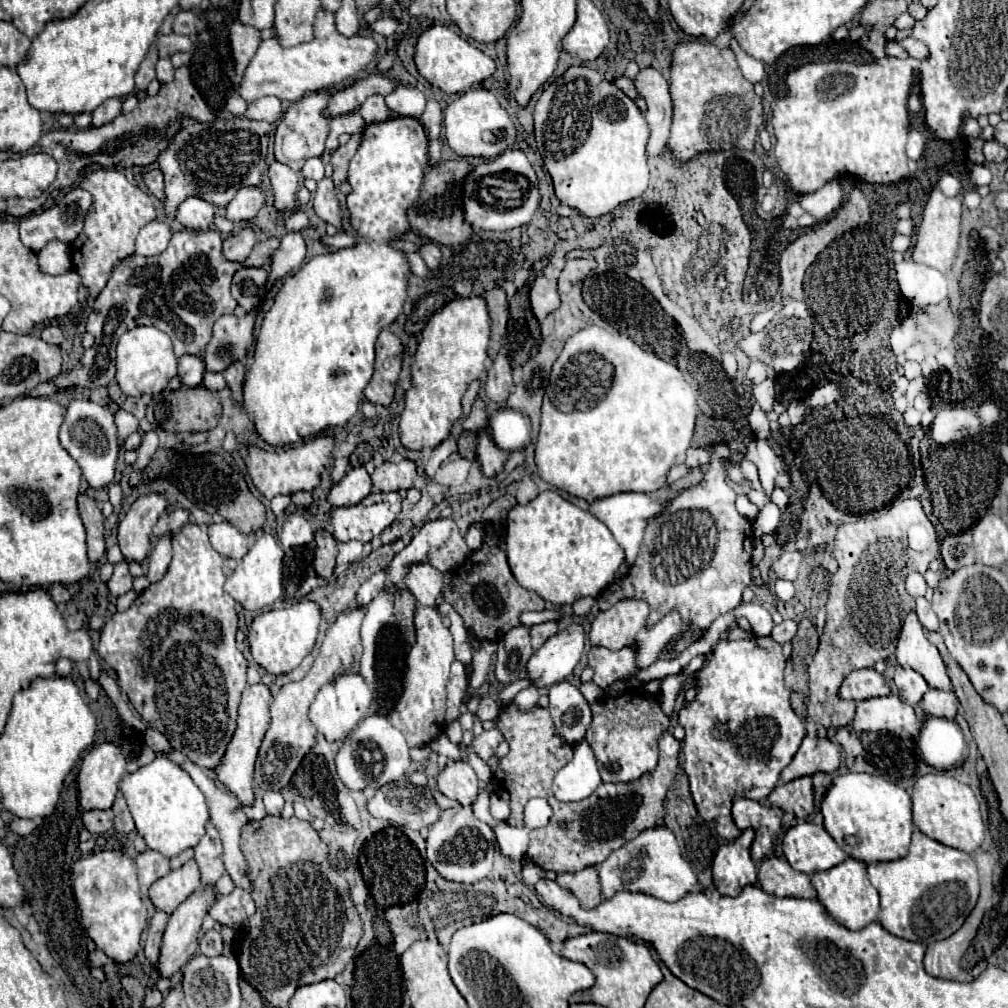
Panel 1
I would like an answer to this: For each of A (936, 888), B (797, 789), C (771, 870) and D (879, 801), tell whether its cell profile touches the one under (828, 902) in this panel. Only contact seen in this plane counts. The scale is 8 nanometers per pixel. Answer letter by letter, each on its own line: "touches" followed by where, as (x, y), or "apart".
A: touches (878, 895)
B: apart
C: touches (812, 886)
D: touches (858, 859)

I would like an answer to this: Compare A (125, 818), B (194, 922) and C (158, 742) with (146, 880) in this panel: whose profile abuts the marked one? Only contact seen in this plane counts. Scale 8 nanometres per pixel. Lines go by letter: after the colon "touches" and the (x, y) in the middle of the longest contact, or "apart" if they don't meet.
A: apart
B: apart
C: apart

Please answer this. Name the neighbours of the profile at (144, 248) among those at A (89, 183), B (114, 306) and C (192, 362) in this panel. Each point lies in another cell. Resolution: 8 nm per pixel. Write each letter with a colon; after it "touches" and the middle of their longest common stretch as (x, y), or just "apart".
A: touches (139, 231)
B: touches (157, 253)
C: apart

